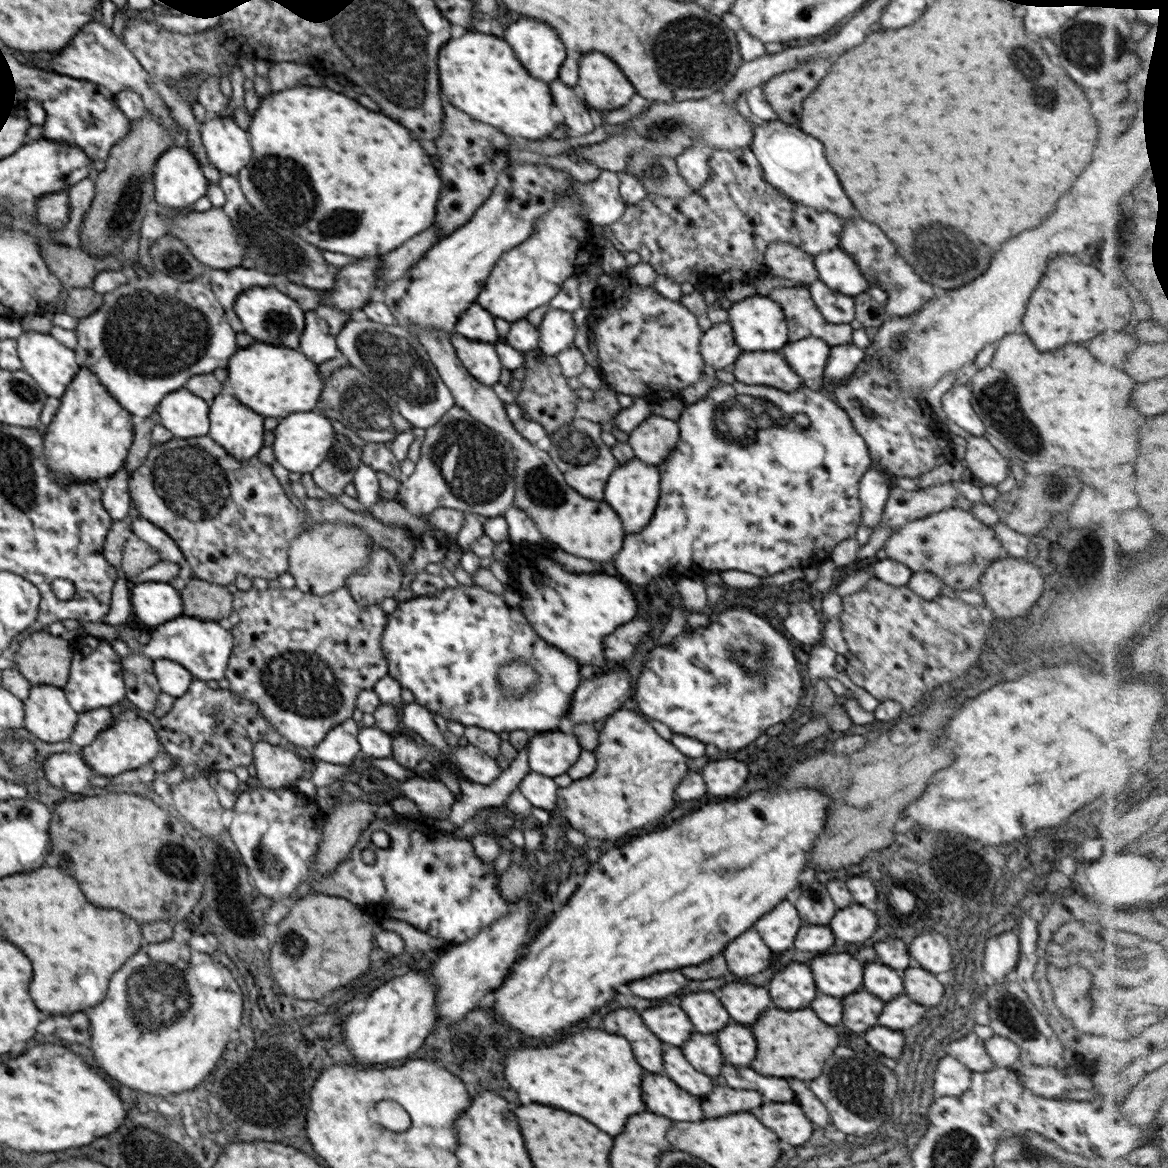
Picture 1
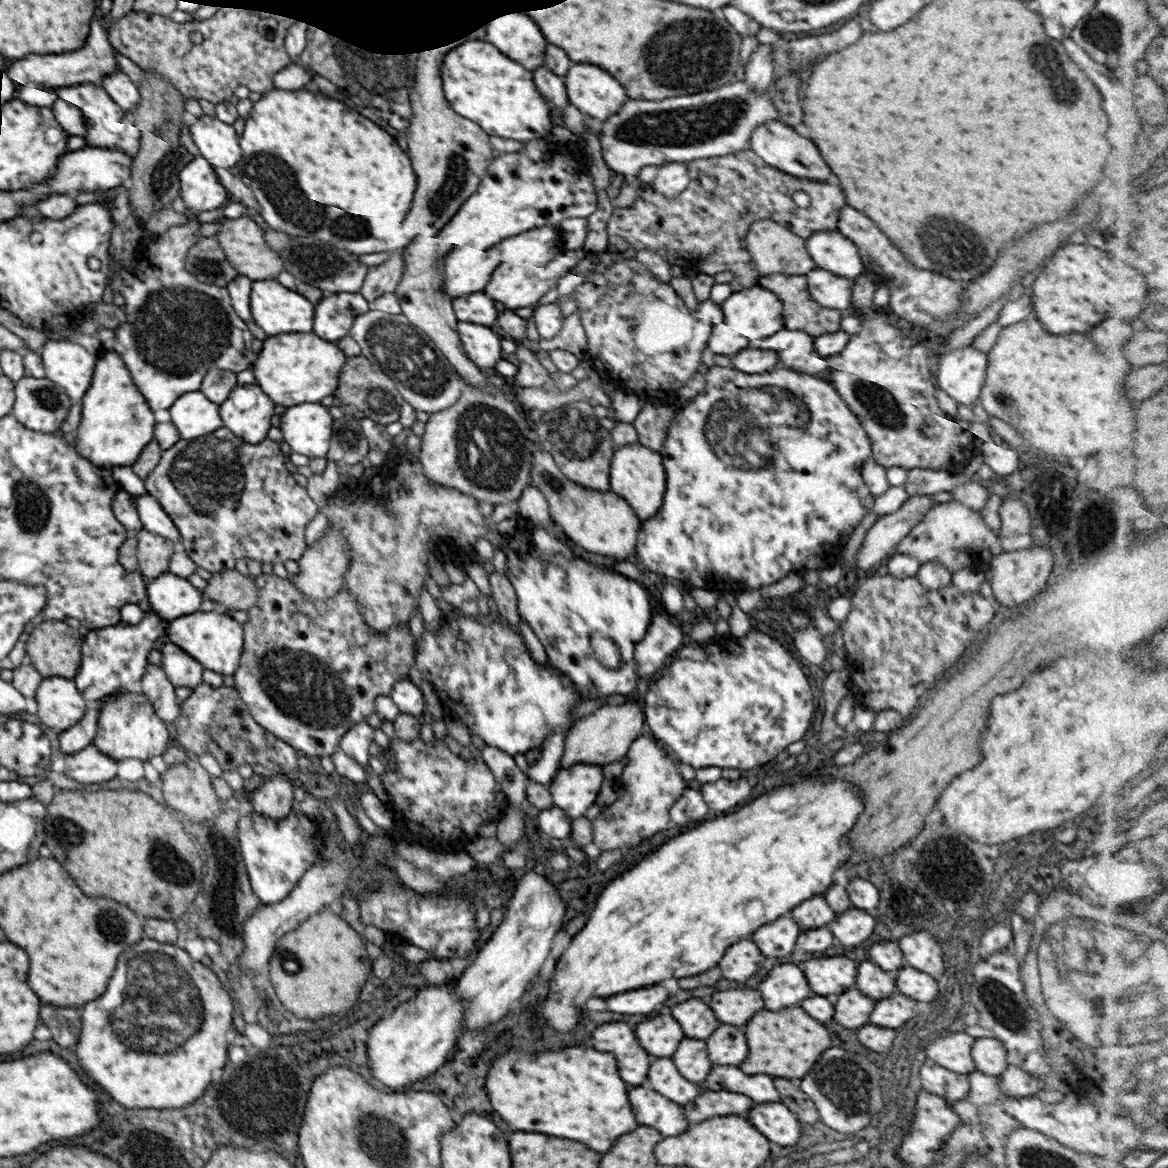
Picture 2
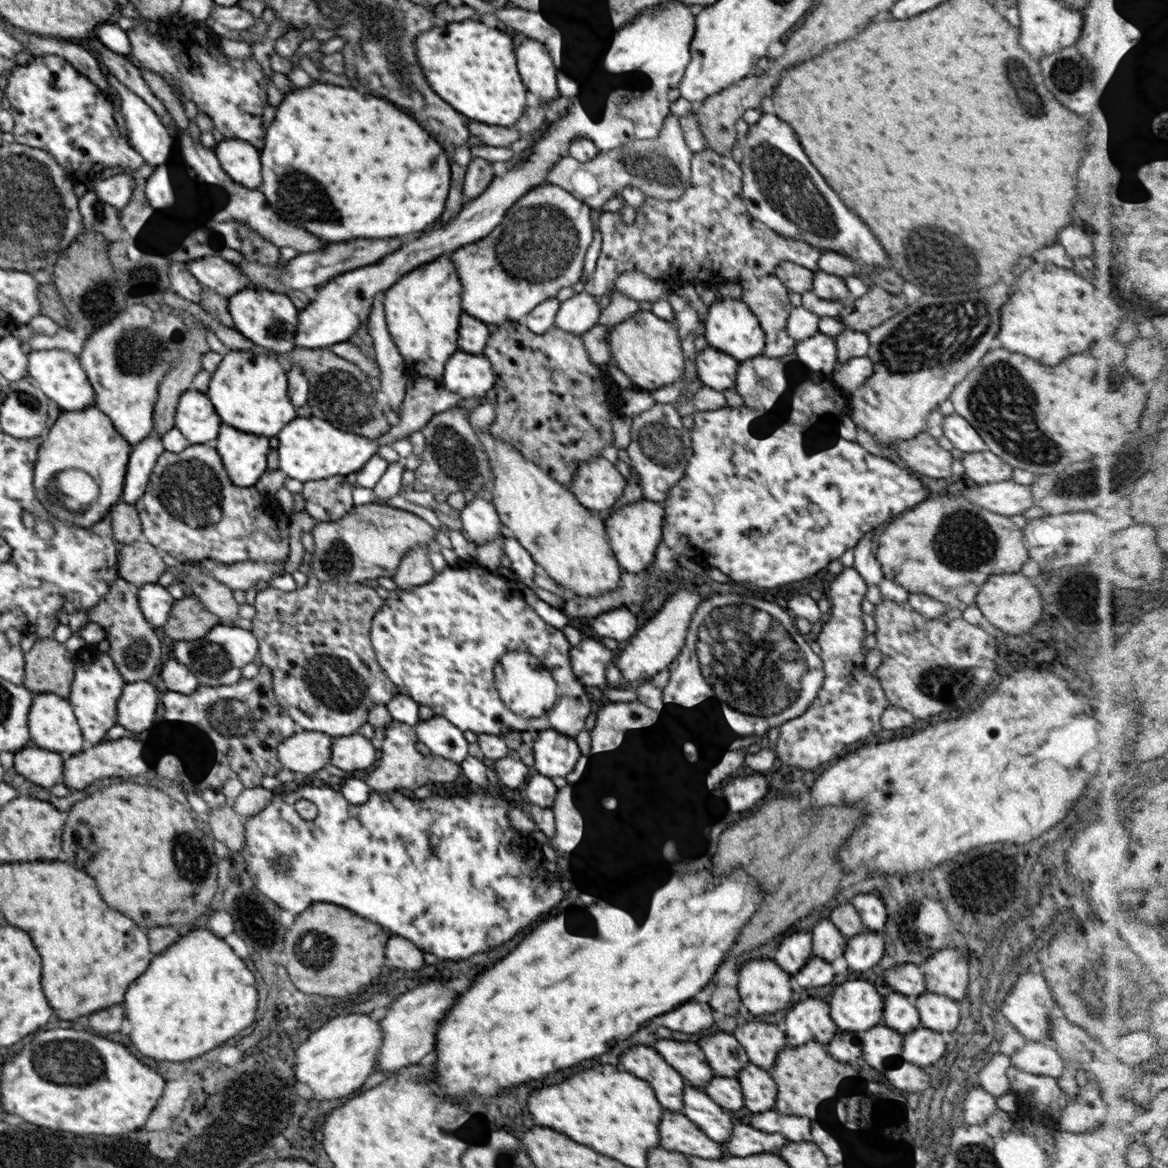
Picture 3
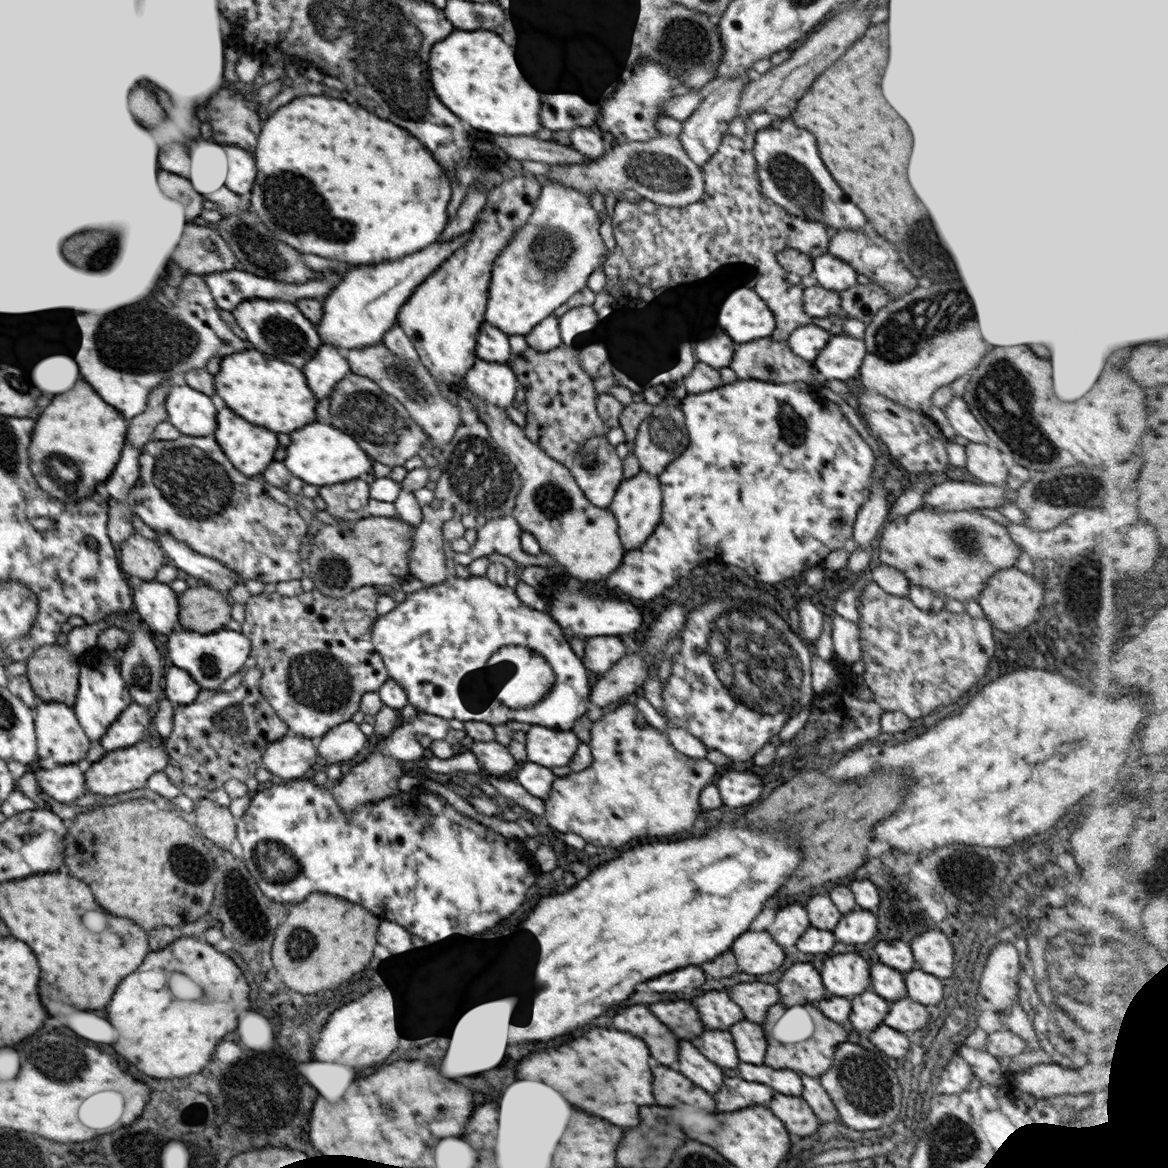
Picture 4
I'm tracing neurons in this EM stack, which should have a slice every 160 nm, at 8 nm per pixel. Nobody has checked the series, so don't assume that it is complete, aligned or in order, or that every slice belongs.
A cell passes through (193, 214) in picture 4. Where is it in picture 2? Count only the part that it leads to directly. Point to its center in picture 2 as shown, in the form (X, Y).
(200, 188)

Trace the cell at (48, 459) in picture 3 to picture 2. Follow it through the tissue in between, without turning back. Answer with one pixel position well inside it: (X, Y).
(116, 427)

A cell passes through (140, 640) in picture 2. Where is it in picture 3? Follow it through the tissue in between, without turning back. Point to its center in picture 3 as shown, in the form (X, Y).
(97, 686)

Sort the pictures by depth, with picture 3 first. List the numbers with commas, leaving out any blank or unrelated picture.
3, 4, 1, 2

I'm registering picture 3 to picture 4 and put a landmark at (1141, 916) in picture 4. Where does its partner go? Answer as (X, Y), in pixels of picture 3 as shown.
(1153, 920)

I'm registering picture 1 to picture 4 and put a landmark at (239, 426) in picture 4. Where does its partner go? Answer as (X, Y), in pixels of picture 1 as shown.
(234, 423)

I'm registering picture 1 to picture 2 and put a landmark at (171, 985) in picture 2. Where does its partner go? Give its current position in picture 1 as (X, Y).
(168, 980)

